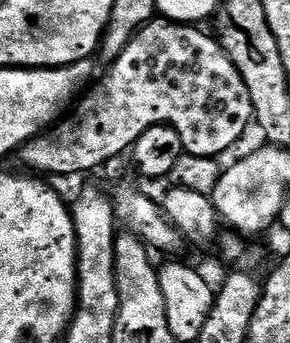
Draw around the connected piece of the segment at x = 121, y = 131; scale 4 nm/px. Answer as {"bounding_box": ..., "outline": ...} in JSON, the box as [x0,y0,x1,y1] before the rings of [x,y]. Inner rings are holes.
{"bounding_box":[19,18,253,176],"outline":[[[154,18],[144,24],[127,42],[119,58],[108,65],[109,73],[101,81],[97,80],[88,89],[90,92],[85,92],[76,101],[77,109],[73,108],[64,118],[21,145],[19,156],[22,162],[34,168],[37,174],[50,172],[53,176],[73,176],[76,172],[93,172],[108,160],[124,152],[126,155],[139,134],[156,124],[170,124],[179,134],[181,147],[188,155],[221,158],[228,148],[240,142],[241,135],[248,130],[253,107],[247,86],[239,70],[235,70],[231,58],[227,58],[210,33],[208,36],[199,29],[192,24],[179,24],[164,18]]]}

